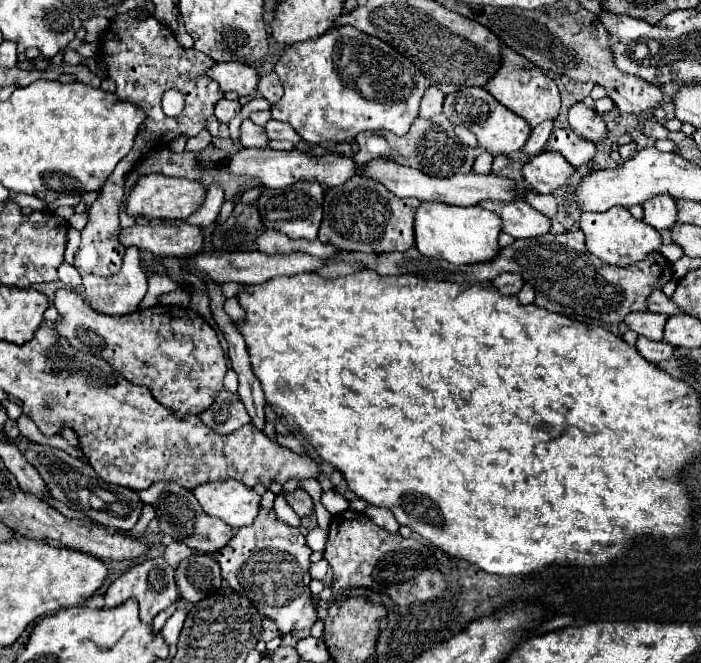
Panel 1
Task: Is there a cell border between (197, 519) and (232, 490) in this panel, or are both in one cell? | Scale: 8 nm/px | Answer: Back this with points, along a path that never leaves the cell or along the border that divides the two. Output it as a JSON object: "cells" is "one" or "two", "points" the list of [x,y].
{"cells":"two","points":[[193,490],[202,509],[210,517],[224,521],[233,530]]}

